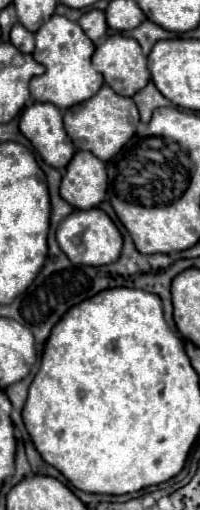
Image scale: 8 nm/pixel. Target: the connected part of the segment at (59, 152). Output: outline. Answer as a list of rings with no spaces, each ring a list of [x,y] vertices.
[[[45,102],[29,104],[21,114],[19,128],[49,166],[61,170],[73,158],[75,148],[63,128],[63,114],[57,106]]]

